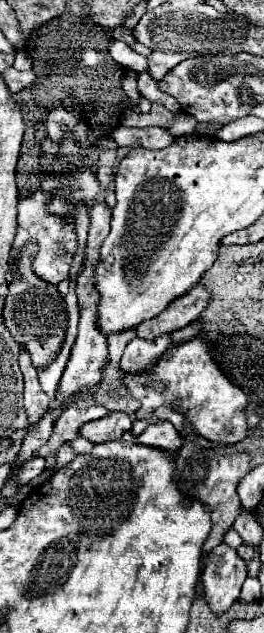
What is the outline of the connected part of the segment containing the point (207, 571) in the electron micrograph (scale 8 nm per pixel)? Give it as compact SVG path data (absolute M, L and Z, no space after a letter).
M225 542L215 546L203 560L201 586L203 598L213 614L221 616L239 600L241 586L247 578L245 562Z

